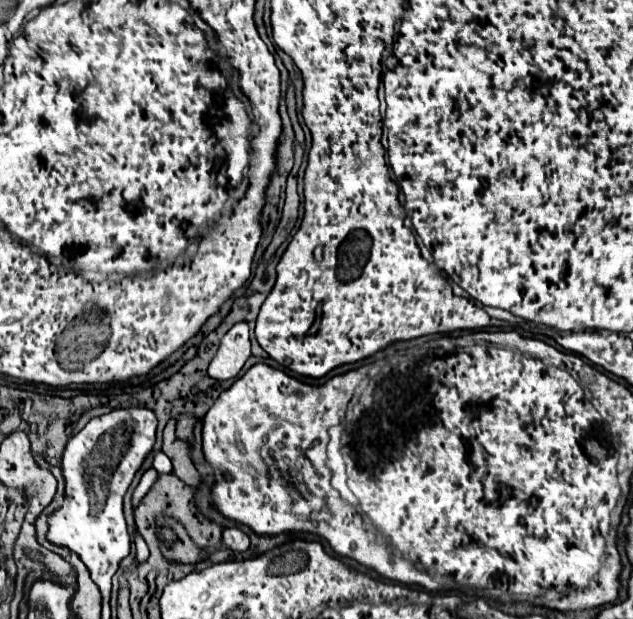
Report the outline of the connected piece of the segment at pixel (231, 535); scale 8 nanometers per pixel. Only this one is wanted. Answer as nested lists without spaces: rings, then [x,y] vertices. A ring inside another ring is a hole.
[[[239,527],[225,529],[222,533],[222,541],[234,552],[246,551],[250,546],[249,537]]]

